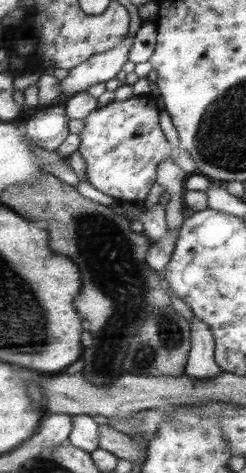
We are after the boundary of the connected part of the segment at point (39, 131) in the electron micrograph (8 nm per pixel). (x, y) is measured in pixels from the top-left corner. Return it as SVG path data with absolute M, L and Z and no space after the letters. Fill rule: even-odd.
M56 104L39 109L32 118L25 121L25 127L27 135L36 146L46 151L57 152L72 134L70 122L72 119L68 117L66 105Z

